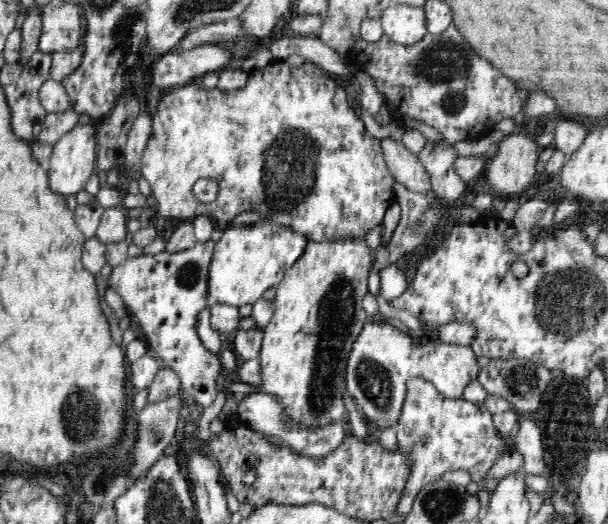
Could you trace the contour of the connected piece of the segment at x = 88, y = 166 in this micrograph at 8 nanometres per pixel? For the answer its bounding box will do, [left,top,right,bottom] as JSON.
[46,123,97,197]

